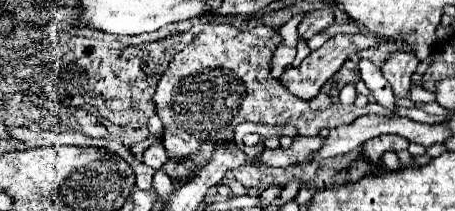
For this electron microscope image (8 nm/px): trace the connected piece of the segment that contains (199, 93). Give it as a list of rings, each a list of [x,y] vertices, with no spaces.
[[[215,25],[201,31],[183,51],[179,51],[161,81],[157,83],[153,101],[163,121],[163,145],[167,157],[181,161],[197,151],[197,147],[211,139],[231,139],[235,125],[263,123],[263,125],[293,125],[299,135],[315,137],[323,127],[337,127],[351,123],[367,113],[393,115],[389,109],[369,103],[365,107],[331,103],[325,111],[311,109],[309,99],[299,99],[281,83],[271,77],[271,59],[283,37],[273,29],[237,31],[229,25]]]

